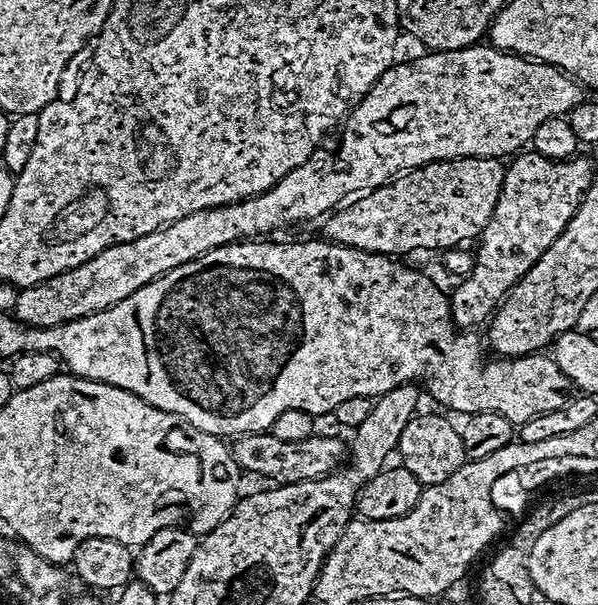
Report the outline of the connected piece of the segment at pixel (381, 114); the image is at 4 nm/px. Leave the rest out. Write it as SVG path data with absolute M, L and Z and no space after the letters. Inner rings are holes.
M492 45L481 46L464 47L458 51L429 51L421 53L425 55L410 63L394 62L349 112L344 120L345 128L341 131L341 144L337 151L314 150L313 156L303 161L303 165L291 169L287 177L263 193L225 207L208 207L184 215L135 241L113 243L75 269L59 273L34 287L20 288L16 318L30 327L57 327L72 319L82 319L85 315L94 315L97 311L113 307L152 279L166 275L171 269L211 249L228 243L269 237L272 231L281 231L284 227L293 227L308 219L320 220L338 210L350 197L374 191L390 179L396 179L402 172L436 163L439 159L501 159L512 156L532 144L535 129L539 129L543 121L568 116L570 109L582 102L581 84L565 71L549 63L538 63L536 59L515 55L512 51L500 51Z

